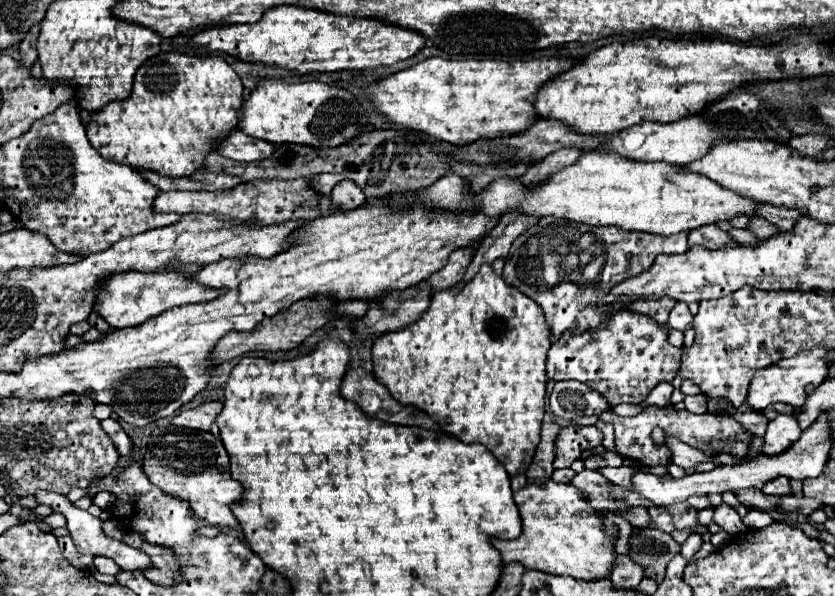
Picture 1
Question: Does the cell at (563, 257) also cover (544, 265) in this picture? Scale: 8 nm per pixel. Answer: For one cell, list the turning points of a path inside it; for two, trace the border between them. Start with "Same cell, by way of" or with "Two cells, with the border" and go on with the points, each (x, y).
Same cell, by way of (553, 260)

